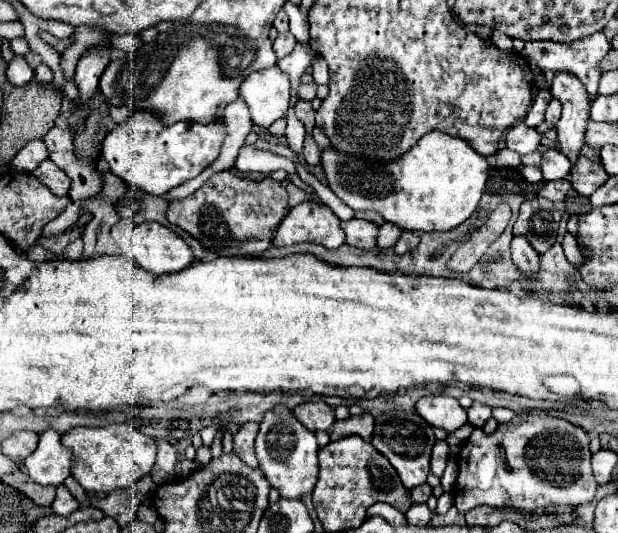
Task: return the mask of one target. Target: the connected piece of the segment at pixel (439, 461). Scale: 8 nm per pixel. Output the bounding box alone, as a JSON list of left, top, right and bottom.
[431,440,447,478]

